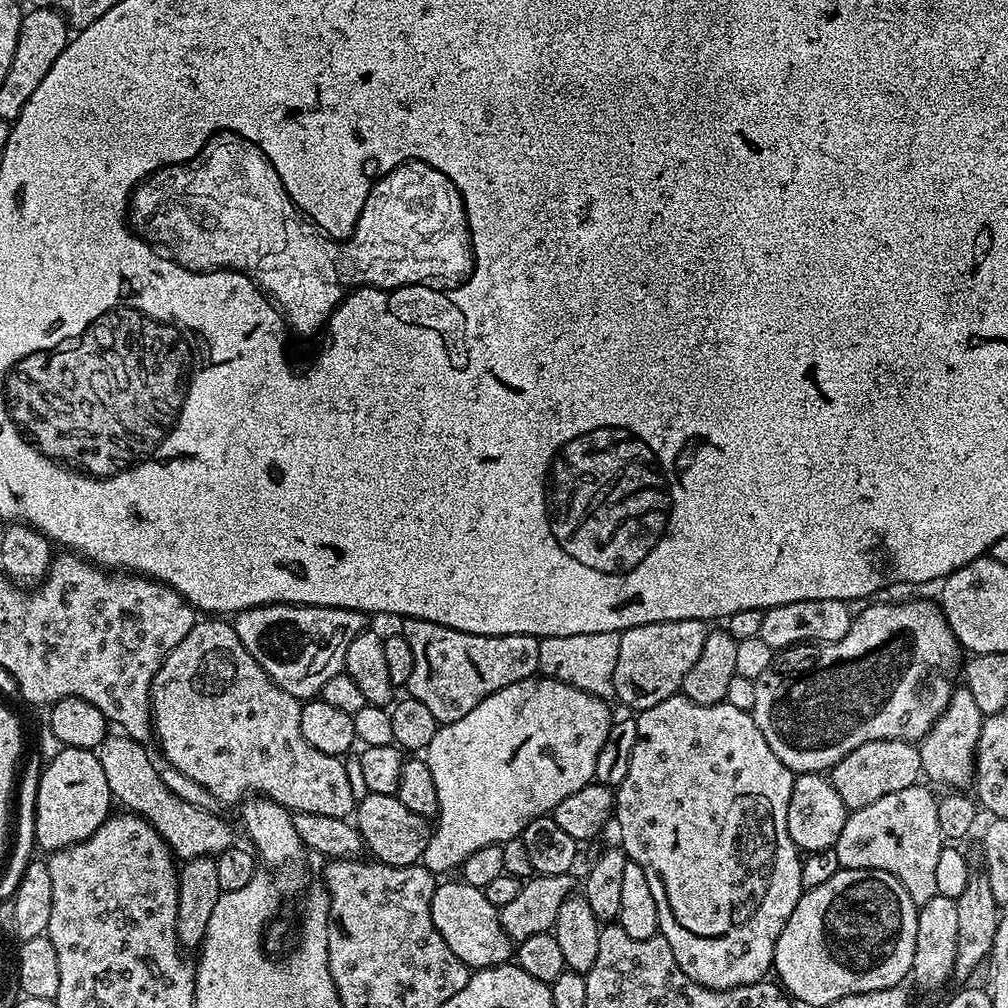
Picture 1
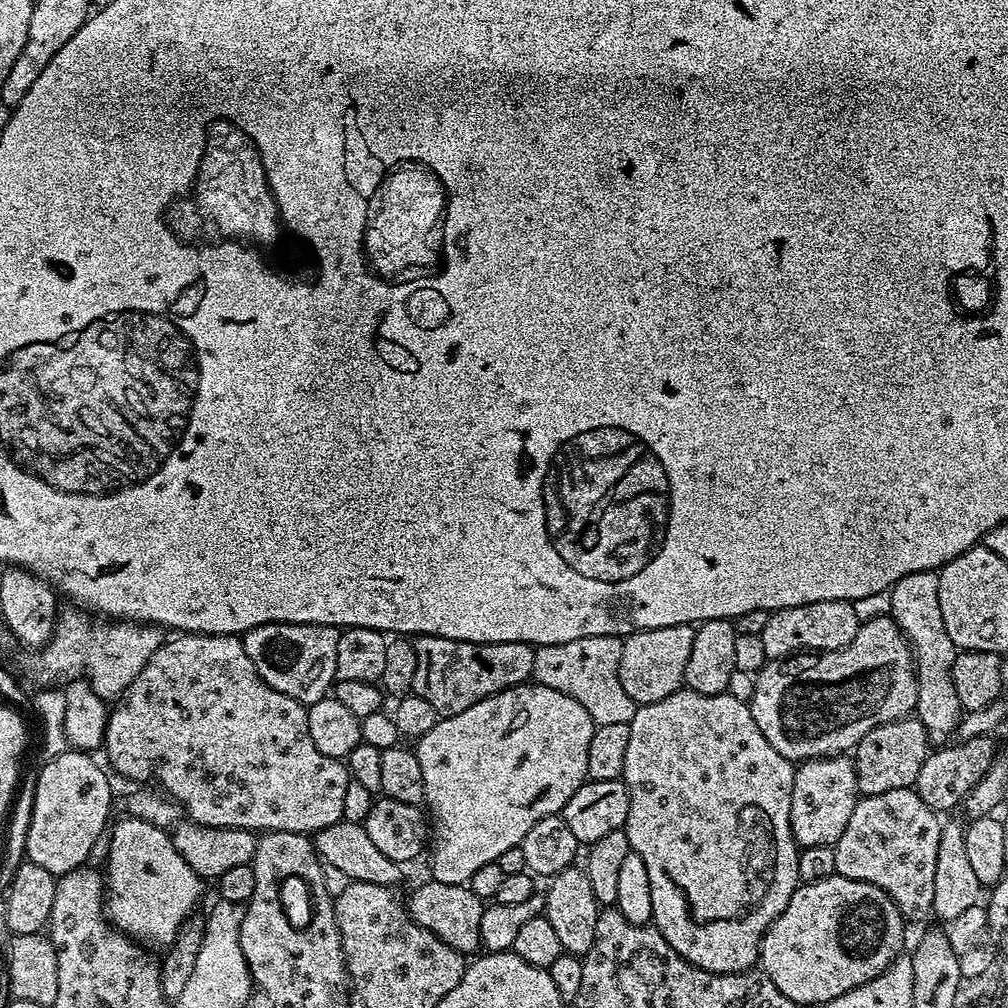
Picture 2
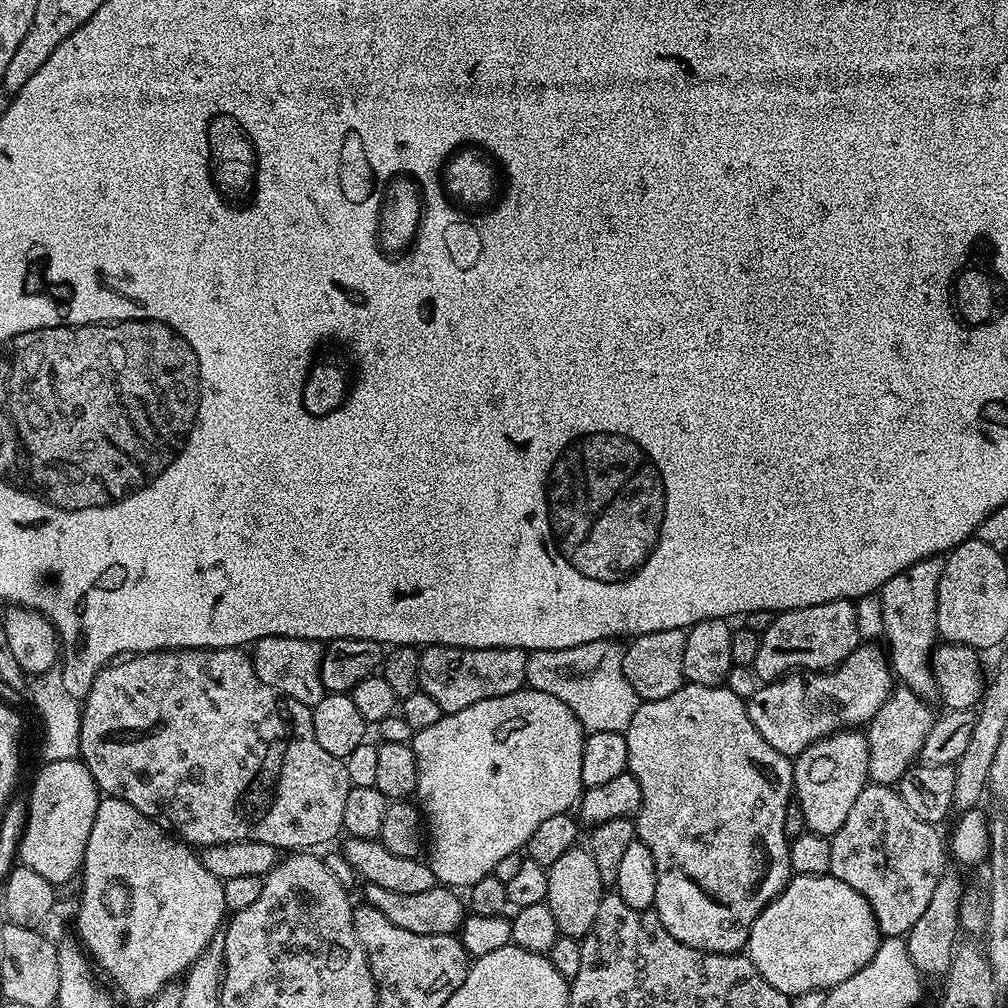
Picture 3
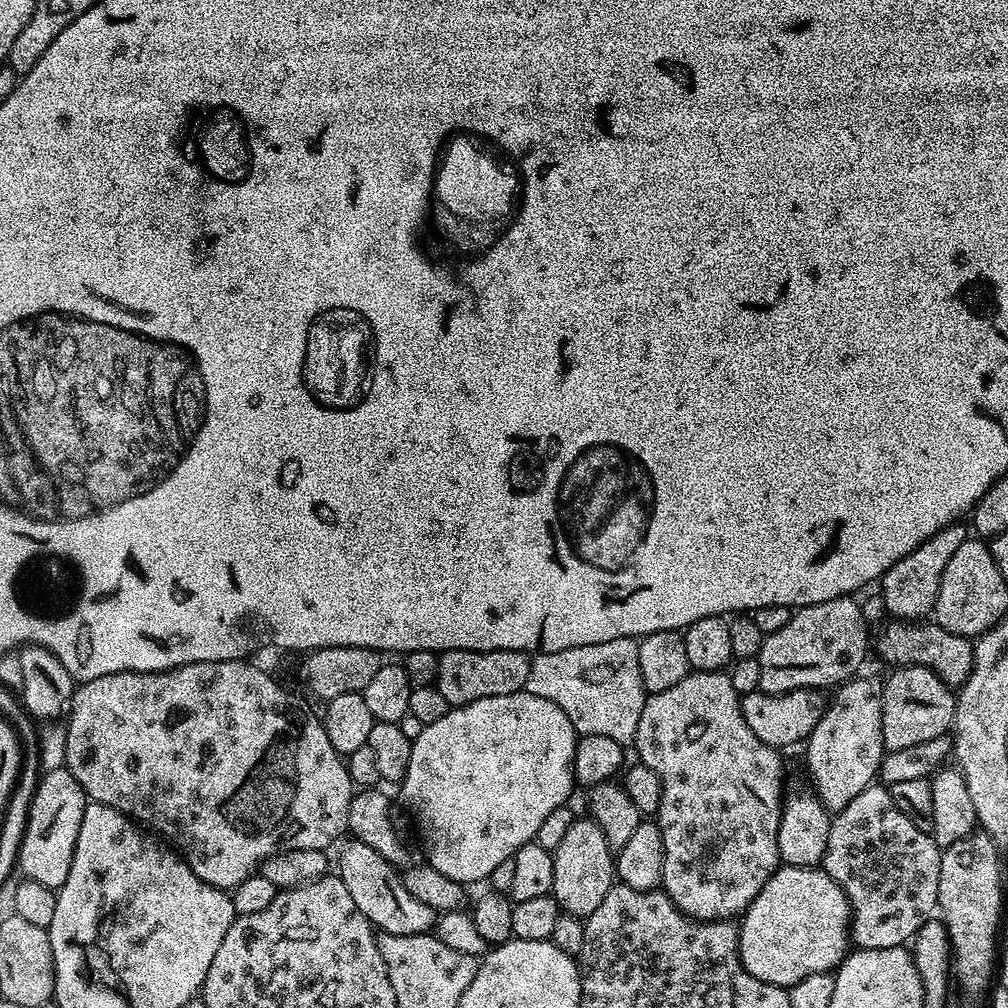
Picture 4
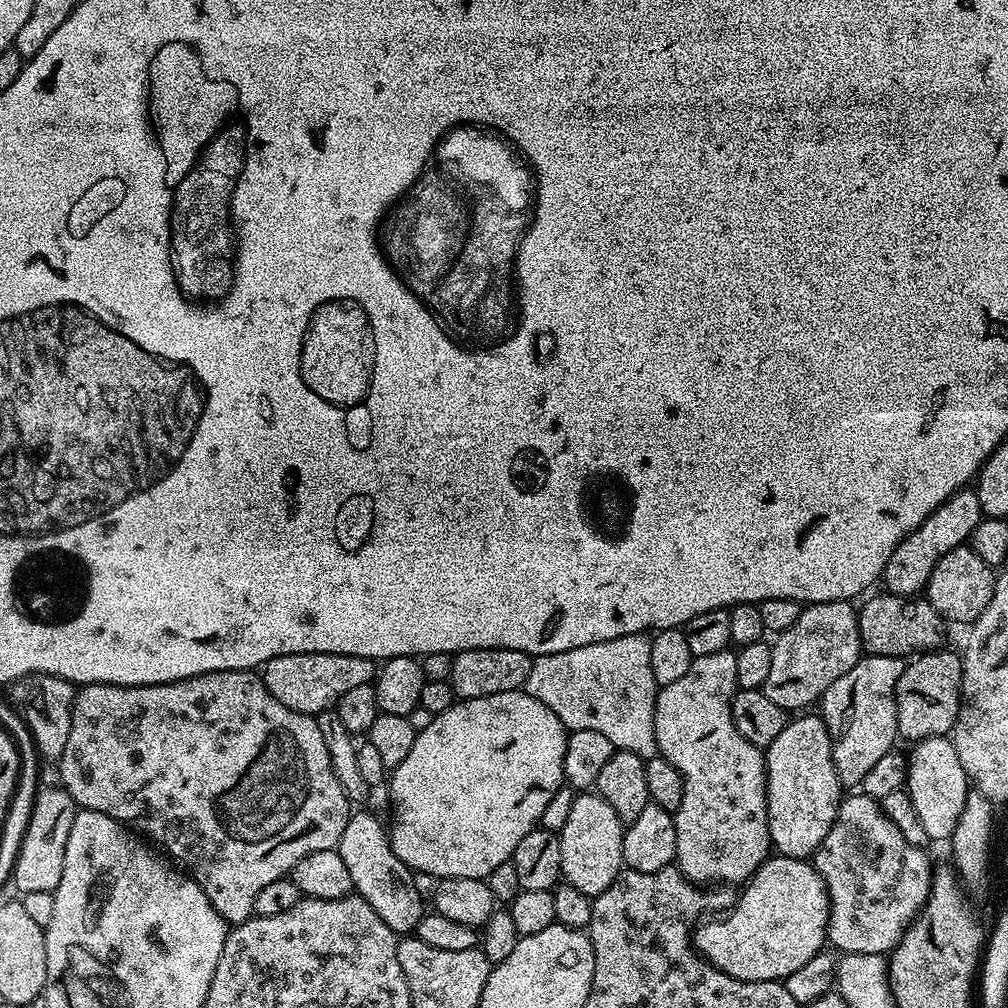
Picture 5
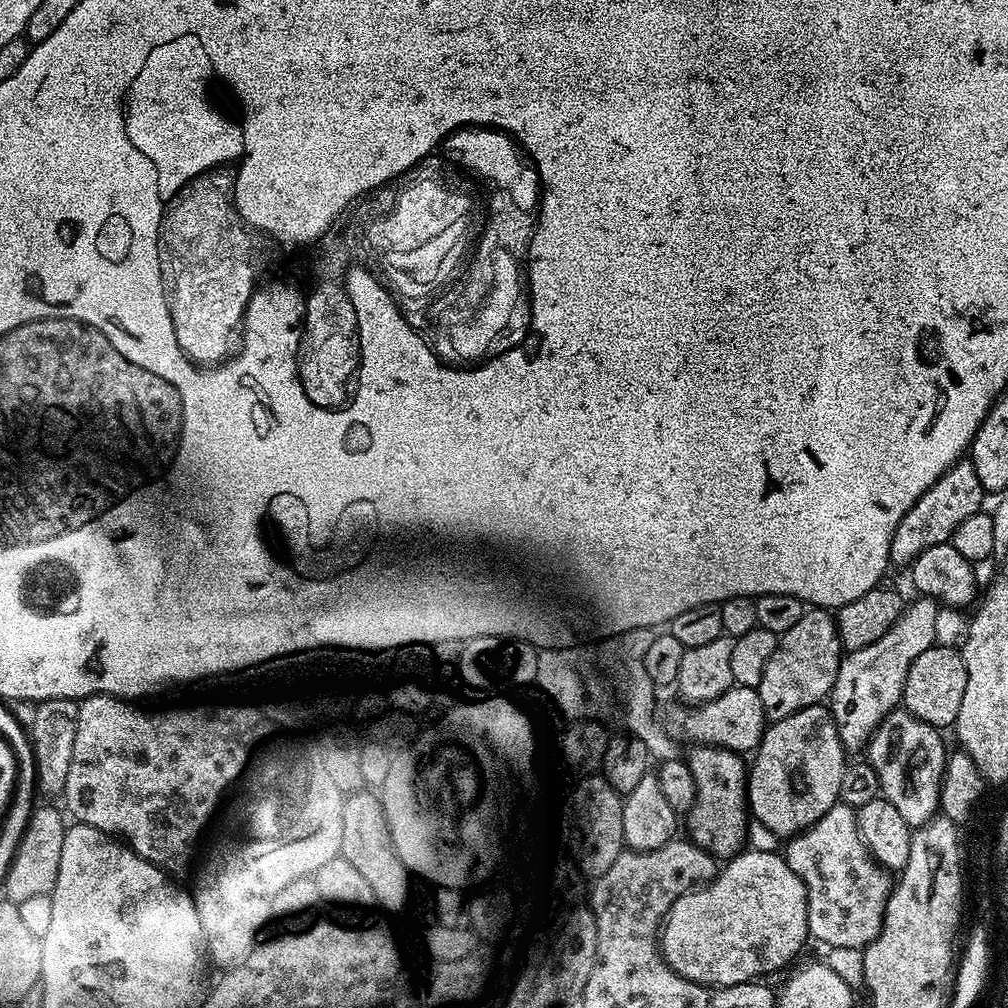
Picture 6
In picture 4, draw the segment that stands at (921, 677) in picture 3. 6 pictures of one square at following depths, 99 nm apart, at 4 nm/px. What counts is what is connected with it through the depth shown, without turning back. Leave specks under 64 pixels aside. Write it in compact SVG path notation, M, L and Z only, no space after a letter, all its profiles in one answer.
M953 522L940 528L938 534L926 538L922 546L910 550L906 558L898 558L890 570L878 584L878 593L884 600L885 613L893 614L900 622L920 622L933 615L938 598L938 586L942 582L942 570L946 570L946 562L970 538L970 528L967 523Z

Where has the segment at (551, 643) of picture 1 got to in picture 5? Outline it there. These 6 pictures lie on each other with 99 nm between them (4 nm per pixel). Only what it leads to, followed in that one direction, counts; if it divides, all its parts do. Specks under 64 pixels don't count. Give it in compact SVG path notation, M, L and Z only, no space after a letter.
M640 633L591 643L590 646L575 647L574 650L559 651L558 654L537 656L532 661L530 674L527 675L523 689L531 697L549 706L567 731L597 731L605 735L615 749L634 752L647 761L657 755L654 710L658 685L654 678L654 670L650 670L651 645L651 639L645 633Z

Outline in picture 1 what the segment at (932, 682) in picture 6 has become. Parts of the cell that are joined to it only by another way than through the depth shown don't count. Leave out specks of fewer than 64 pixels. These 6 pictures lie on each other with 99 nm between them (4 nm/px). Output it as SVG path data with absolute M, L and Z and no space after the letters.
M875 740L858 746L858 750L850 750L846 758L842 758L830 769L830 779L834 790L838 790L838 798L850 810L870 806L870 802L878 802L886 794L895 794L897 790L906 790L921 779L920 749L915 743L907 740Z

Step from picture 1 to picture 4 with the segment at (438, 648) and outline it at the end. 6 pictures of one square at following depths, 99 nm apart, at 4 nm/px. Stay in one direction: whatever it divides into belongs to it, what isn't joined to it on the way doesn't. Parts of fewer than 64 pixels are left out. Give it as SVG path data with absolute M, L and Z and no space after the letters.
M450 650L438 656L436 688L446 698L449 706L478 702L478 698L498 698L506 694L525 691L532 656L518 650Z

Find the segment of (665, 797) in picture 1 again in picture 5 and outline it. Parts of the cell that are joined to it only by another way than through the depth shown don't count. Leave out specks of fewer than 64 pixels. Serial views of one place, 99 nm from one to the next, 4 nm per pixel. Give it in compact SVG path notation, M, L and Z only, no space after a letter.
M725 650L693 659L682 678L663 685L656 694L654 738L656 751L678 770L684 780L682 802L673 815L676 835L675 867L697 886L740 886L769 859L773 851L768 833L766 806L766 766L764 752L738 734L732 717L732 697L736 695L736 652Z

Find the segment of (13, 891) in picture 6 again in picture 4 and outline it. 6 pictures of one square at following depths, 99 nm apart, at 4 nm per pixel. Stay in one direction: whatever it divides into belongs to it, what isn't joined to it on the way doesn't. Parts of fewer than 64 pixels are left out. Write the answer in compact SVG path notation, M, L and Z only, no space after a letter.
M60 767L52 771L45 771L43 775L39 777L36 793L32 796L32 805L28 808L28 819L24 825L24 834L20 838L20 850L18 853L18 868L20 868L24 873L22 873L23 879L33 880L34 882L42 882L42 886L50 886L59 890L66 882L66 874L70 874L70 862L74 858L74 846L78 842L78 830L82 830L82 814L84 813L84 806L86 803L86 797L82 786L78 786L78 782L73 776L68 772L67 768Z

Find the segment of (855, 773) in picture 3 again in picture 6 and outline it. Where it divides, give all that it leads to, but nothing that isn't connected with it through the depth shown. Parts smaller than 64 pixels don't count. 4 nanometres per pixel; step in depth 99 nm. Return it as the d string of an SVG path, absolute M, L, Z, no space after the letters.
M916 598L916 601L909 603L901 616L884 630L882 638L870 646L862 646L862 650L848 652L840 661L838 678L834 682L830 693L830 707L832 717L838 726L838 734L845 749L849 753L867 749L876 727L884 721L888 715L901 707L904 699L904 687L906 686L906 674L910 674L910 666L914 666L914 658L930 650L936 643L936 623L940 620L941 609L937 601L932 598Z

